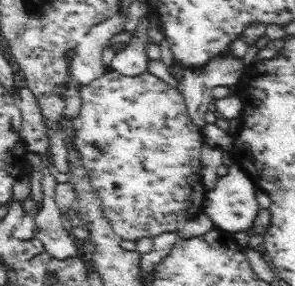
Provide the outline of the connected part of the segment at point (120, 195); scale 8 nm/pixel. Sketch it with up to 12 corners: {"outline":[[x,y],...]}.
{"outline":[[153,74],[81,85],[74,144],[121,239],[203,212],[202,131]]}

